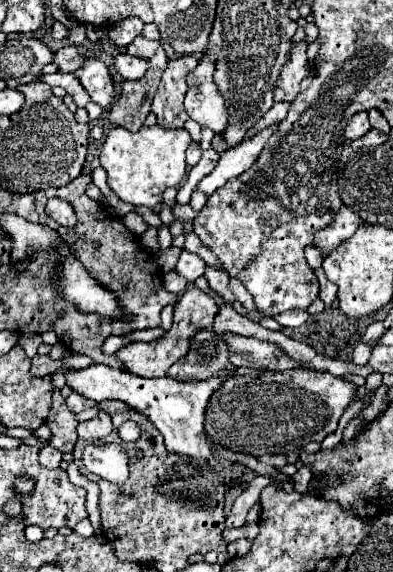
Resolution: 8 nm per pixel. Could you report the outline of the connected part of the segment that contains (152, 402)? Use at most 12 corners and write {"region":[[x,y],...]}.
{"region":[[92,362],[66,384],[94,402],[148,416],[168,452],[208,458],[208,396],[200,382],[142,378]]}

